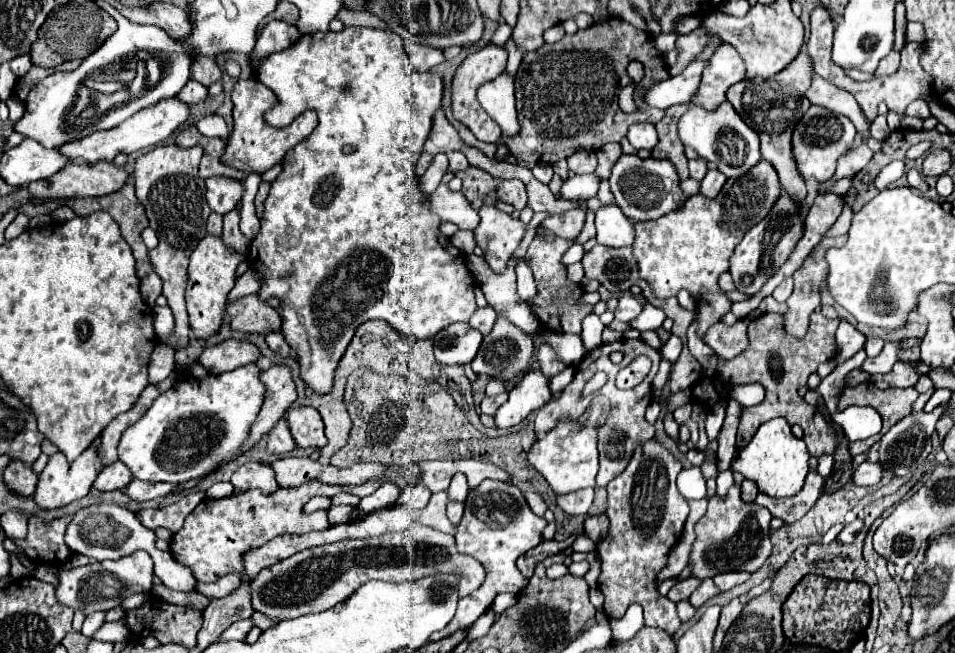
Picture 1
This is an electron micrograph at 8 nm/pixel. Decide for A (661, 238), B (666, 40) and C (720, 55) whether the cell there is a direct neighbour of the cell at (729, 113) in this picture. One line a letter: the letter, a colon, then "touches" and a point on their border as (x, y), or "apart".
A: touches (744, 173)
B: apart
C: touches (708, 109)

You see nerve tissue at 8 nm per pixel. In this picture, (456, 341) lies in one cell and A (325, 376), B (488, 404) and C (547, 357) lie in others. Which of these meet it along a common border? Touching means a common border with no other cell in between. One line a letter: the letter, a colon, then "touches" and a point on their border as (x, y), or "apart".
A: touches (448, 325)
B: apart
C: apart

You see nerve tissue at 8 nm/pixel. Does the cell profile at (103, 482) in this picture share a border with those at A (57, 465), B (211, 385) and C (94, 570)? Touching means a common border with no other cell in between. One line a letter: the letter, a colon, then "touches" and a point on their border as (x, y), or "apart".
A: touches (97, 475)
B: touches (127, 467)
C: apart

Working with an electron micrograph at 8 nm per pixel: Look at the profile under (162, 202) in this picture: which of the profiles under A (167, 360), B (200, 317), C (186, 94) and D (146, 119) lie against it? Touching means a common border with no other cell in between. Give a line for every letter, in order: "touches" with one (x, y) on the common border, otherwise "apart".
A: touches (169, 345)
B: touches (186, 285)
C: apart
D: touches (151, 148)

